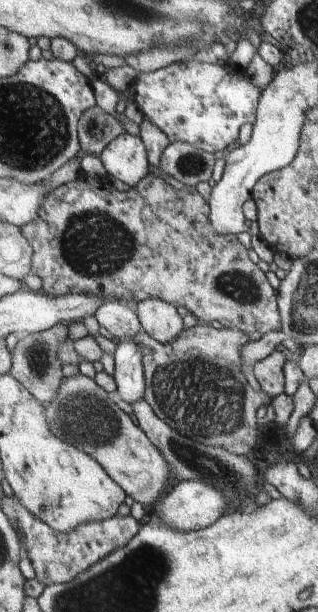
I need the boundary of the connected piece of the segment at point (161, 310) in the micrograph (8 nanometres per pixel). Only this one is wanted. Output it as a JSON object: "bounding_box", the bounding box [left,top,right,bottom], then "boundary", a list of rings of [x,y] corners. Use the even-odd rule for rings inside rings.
{"bounding_box":[136,298,185,342],"boundary":[[[149,298],[136,303],[142,328],[155,340],[173,342],[185,330],[183,316],[176,305],[159,298]]]}

